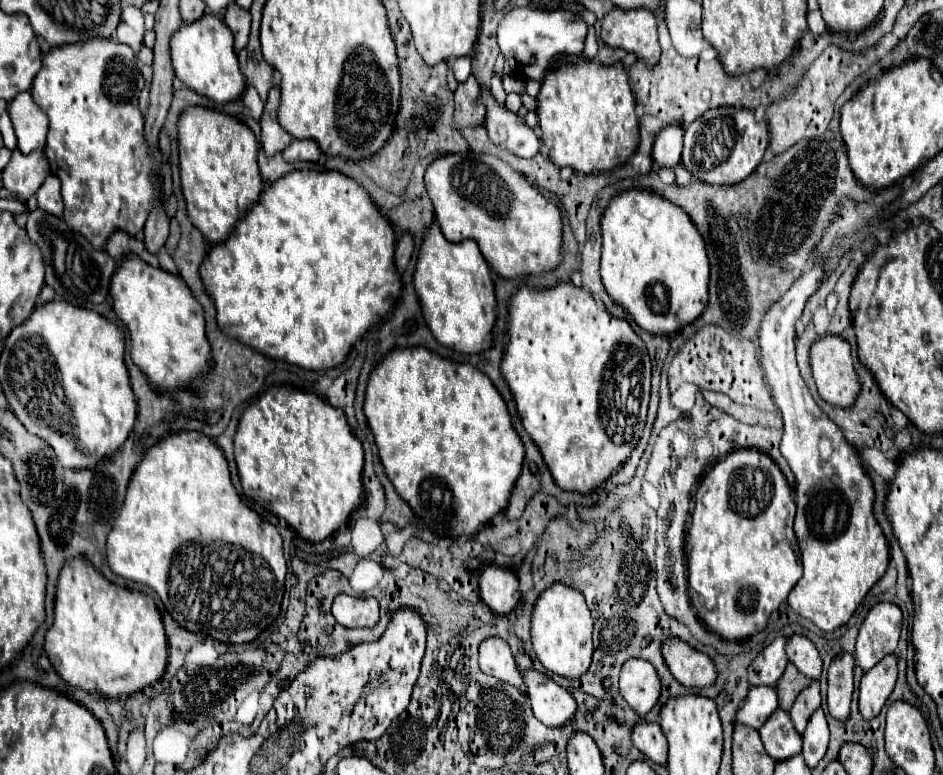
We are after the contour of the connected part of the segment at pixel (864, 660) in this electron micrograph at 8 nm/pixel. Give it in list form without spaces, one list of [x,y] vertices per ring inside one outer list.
[[[882,601],[876,603],[858,631],[856,641],[856,663],[868,671],[880,661],[880,657],[892,653],[900,639],[902,611],[898,605]]]

